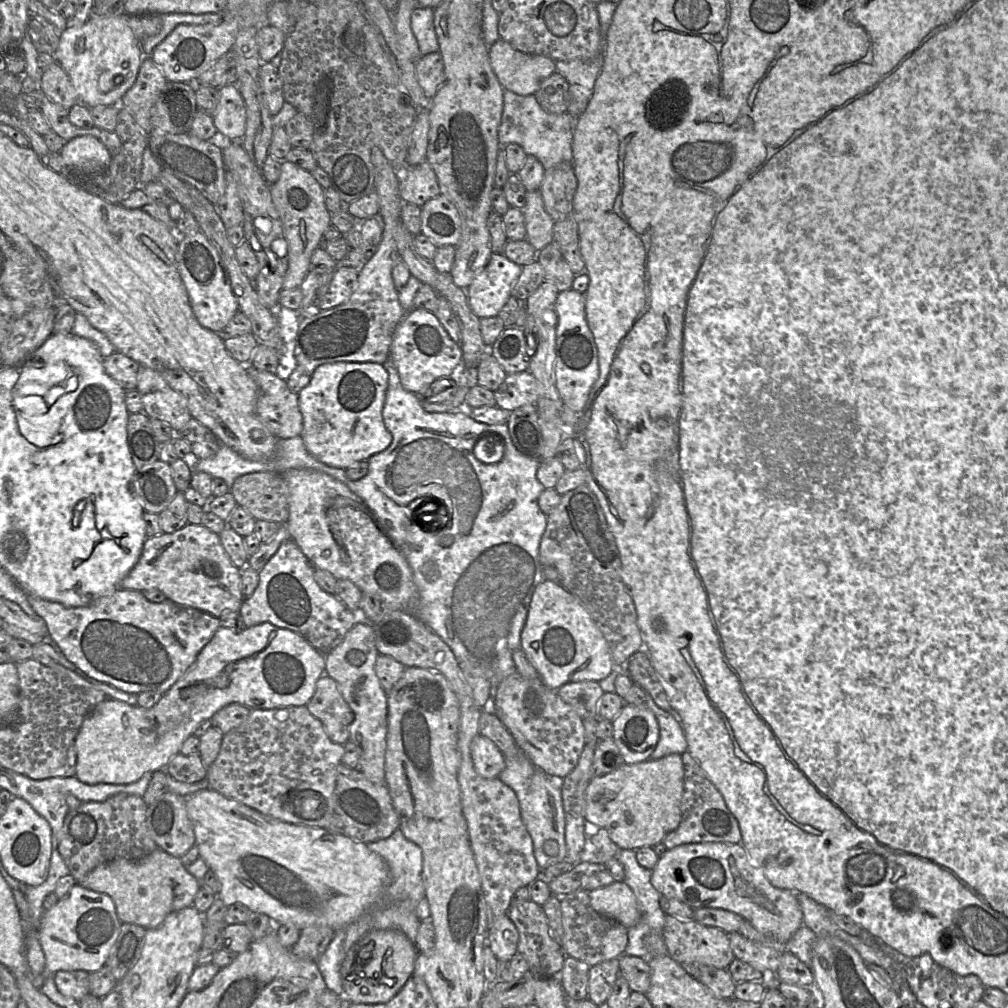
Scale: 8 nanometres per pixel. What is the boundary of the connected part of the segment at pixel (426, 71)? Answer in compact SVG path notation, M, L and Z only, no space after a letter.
M440 51L421 56L416 61L415 70L425 96L432 100L445 82L444 63Z

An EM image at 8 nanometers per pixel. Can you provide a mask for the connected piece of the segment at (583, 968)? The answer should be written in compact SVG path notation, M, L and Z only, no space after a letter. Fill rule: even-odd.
M566 956L558 979L565 995L575 999L587 998L588 966L585 962Z

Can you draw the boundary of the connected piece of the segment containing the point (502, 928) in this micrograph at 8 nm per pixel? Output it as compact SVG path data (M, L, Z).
M507 914L499 916L488 929L487 945L497 960L510 962L517 953L518 939L518 931Z

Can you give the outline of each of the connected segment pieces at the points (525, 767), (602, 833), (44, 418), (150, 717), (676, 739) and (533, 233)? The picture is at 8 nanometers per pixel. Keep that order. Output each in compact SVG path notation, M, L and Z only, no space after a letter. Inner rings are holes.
M522 750L516 752L516 756L506 756L505 768L498 778L516 794L520 807L522 822L524 823L533 843L533 854L541 870L561 862L567 855L565 841L565 813L562 802L563 778L551 776L536 767ZM548 839L554 839L558 843L559 851L556 856L548 856L544 853L543 844Z
M585 822L585 857L599 864L605 864L611 858L617 858L620 848L611 840L605 828Z
M13 407L20 433L33 445L46 447L51 445L51 438L61 432L62 420L51 418L47 412L42 415L24 415Z
M269 622L241 631L221 626L200 651L192 666L152 708L132 706L111 698L93 708L76 736L75 777L86 784L136 782L146 773L166 769L171 758L180 753L183 742L193 735L197 726L211 719L224 706L239 703L251 710L306 706L315 693L317 680L325 671L325 655L294 631L276 627Z
M646 692L647 707L654 713L659 724L659 741L649 760L660 759L669 754L683 754L687 751L688 744L682 724L673 713L663 710L655 704Z
M539 190L527 191L527 202L523 208L526 226L526 240L540 252L553 242L555 222L547 213Z

